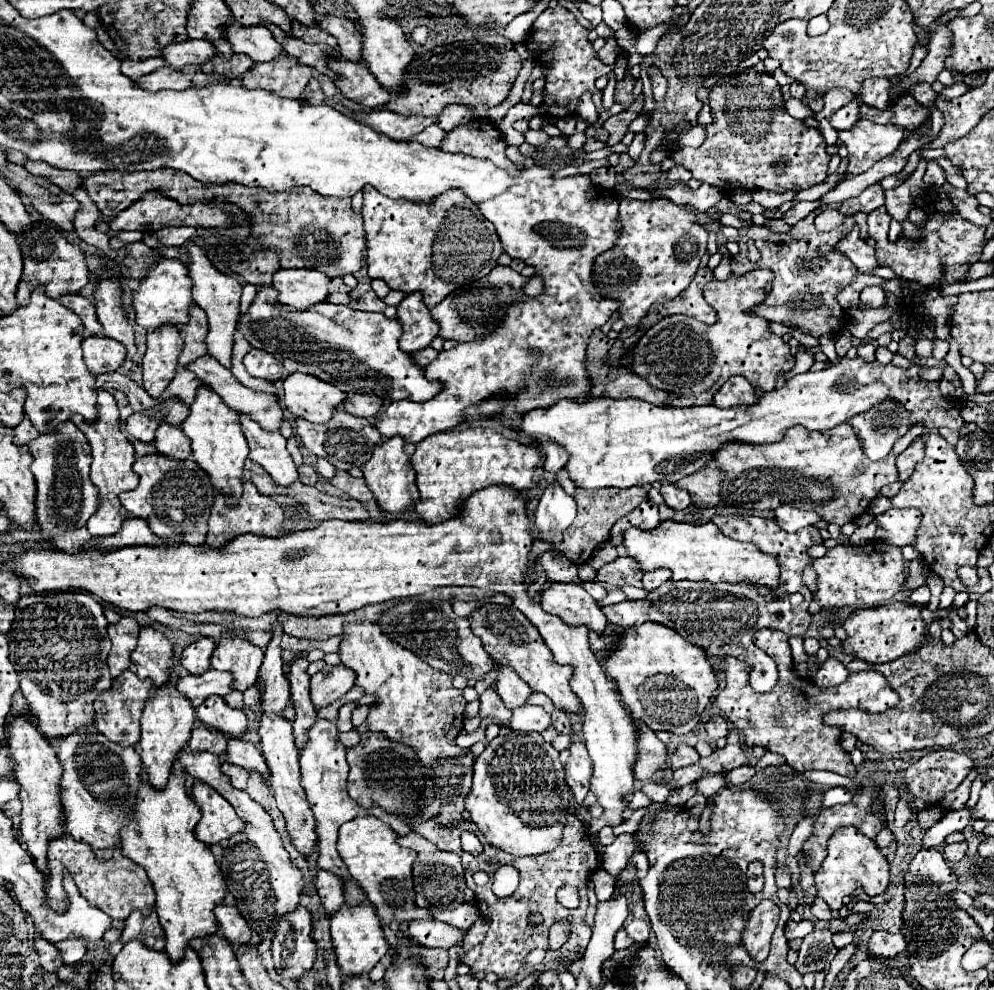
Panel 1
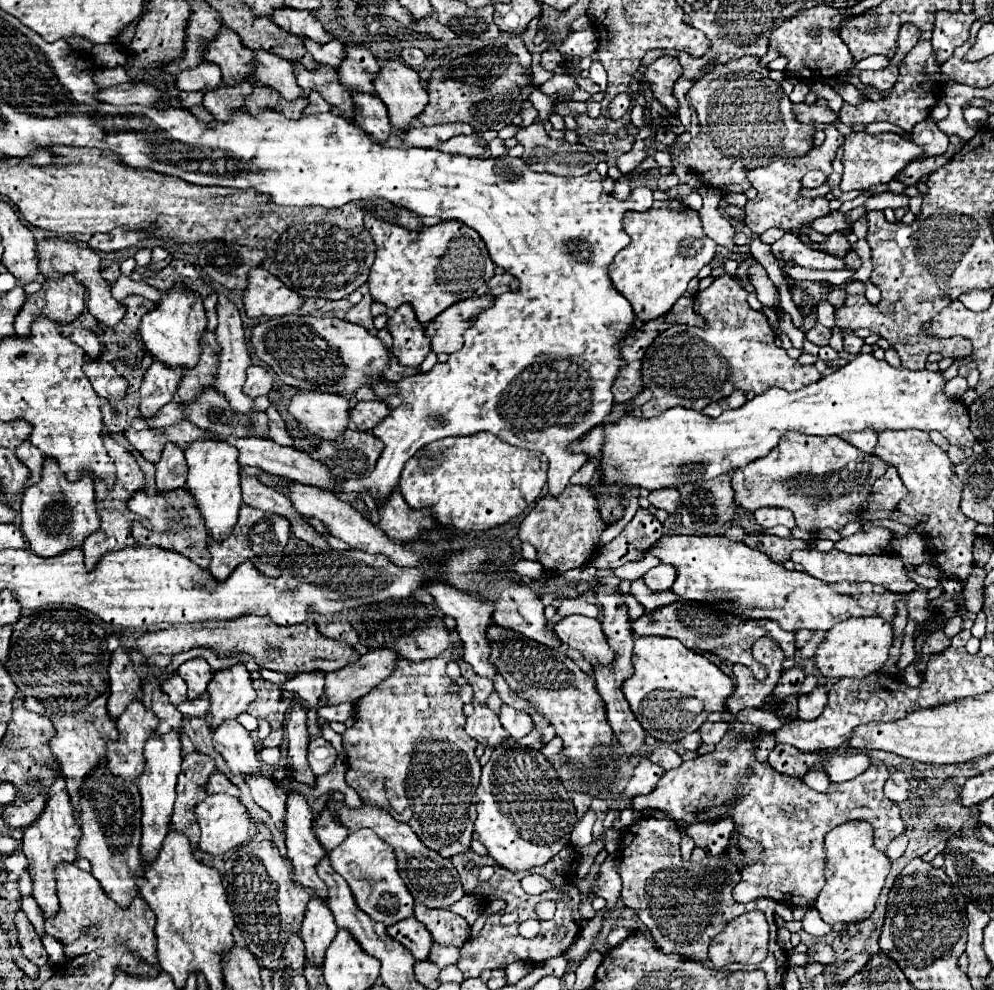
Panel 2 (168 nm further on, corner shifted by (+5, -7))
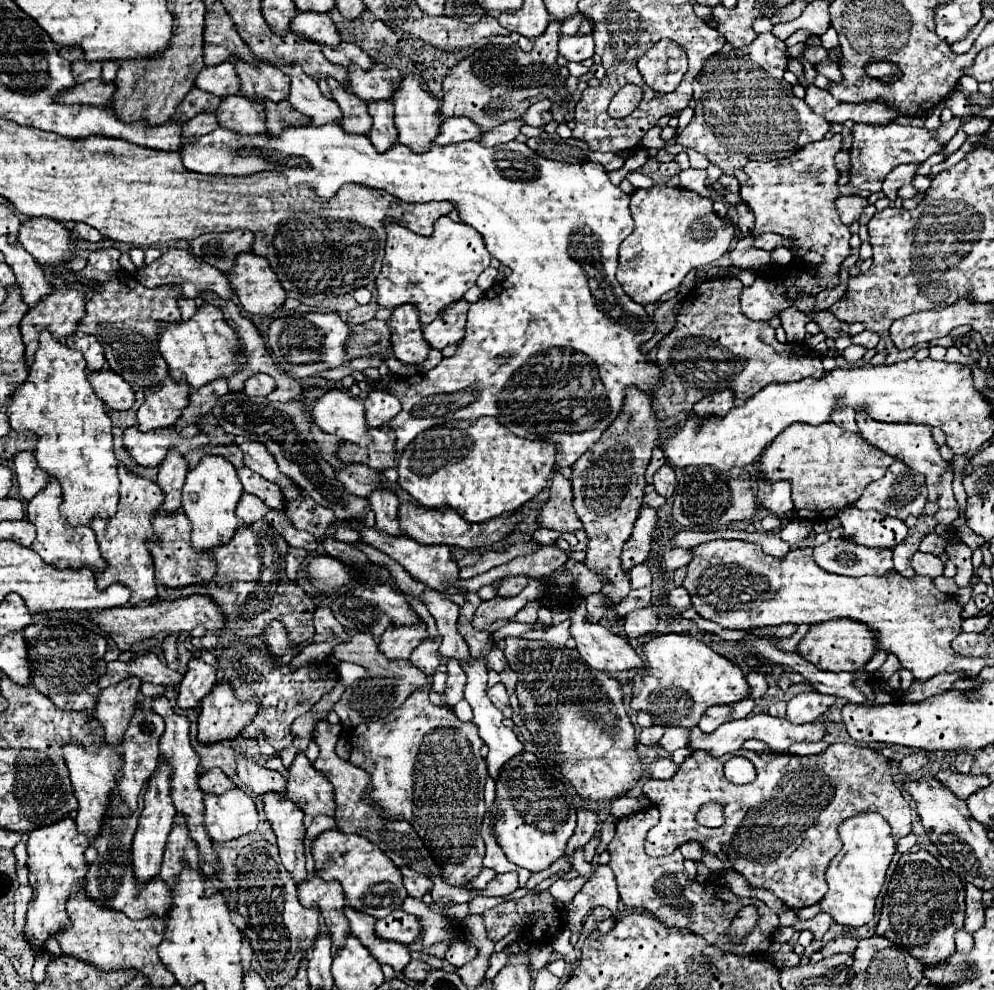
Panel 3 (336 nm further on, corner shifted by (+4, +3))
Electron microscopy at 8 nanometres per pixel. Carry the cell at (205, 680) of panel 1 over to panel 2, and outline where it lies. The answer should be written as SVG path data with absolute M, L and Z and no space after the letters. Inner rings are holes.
M173 674L171 678L165 678L161 682L161 690L169 696L169 700L173 704L185 702L185 682L183 682L183 678L179 674Z

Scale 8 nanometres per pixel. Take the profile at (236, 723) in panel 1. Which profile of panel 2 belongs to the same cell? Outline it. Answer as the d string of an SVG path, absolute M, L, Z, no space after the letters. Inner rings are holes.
M227 720L213 732L215 750L225 758L229 770L237 776L261 774L261 762L257 760L257 746L249 732L237 722Z

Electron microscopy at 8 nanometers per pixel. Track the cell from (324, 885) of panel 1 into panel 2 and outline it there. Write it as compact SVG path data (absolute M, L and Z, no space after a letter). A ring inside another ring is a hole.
M313 896L309 900L305 920L303 920L303 928L299 932L299 936L305 942L307 960L311 964L315 964L315 966L323 964L325 950L329 948L335 934L337 934L337 924L335 924L331 910L327 908L327 904L321 898Z

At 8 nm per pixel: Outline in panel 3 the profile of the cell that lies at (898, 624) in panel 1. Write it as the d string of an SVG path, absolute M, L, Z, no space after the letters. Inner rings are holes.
M850 618L830 620L830 622L818 622L814 624L804 640L798 644L798 654L802 654L806 660L816 664L820 670L828 672L854 672L862 670L866 662L876 654L876 634L862 622L854 622Z

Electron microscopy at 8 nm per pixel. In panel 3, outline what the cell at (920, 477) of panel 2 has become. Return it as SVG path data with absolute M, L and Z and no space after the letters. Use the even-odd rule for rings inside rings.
M856 412L856 422L860 426L860 434L868 440L868 444L880 448L882 452L902 460L906 466L910 466L914 472L922 474L926 478L928 488L928 500L936 502L940 508L954 508L958 510L958 502L952 492L952 466L946 462L940 452L938 444L932 438L930 426L911 423L886 423L872 420L866 412Z

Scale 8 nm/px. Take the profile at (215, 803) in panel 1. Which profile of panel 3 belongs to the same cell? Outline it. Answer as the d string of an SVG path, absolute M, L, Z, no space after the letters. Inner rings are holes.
M240 788L222 796L204 794L204 828L212 842L224 844L256 830L256 804Z

